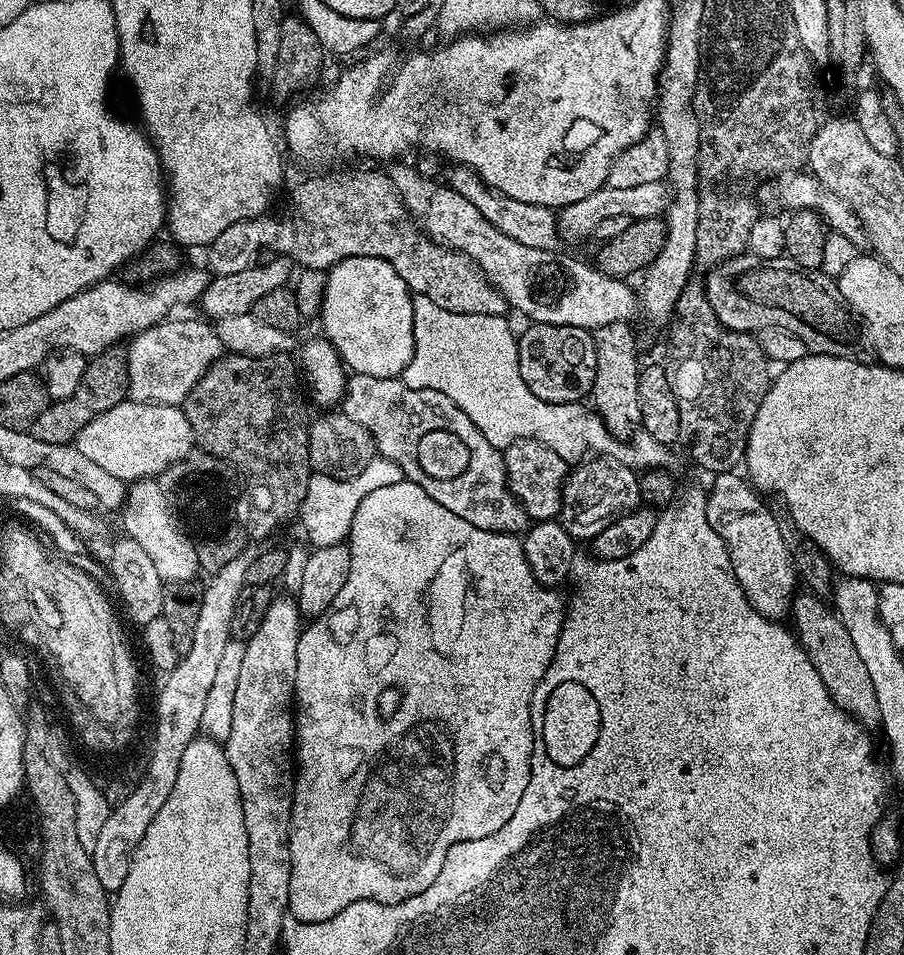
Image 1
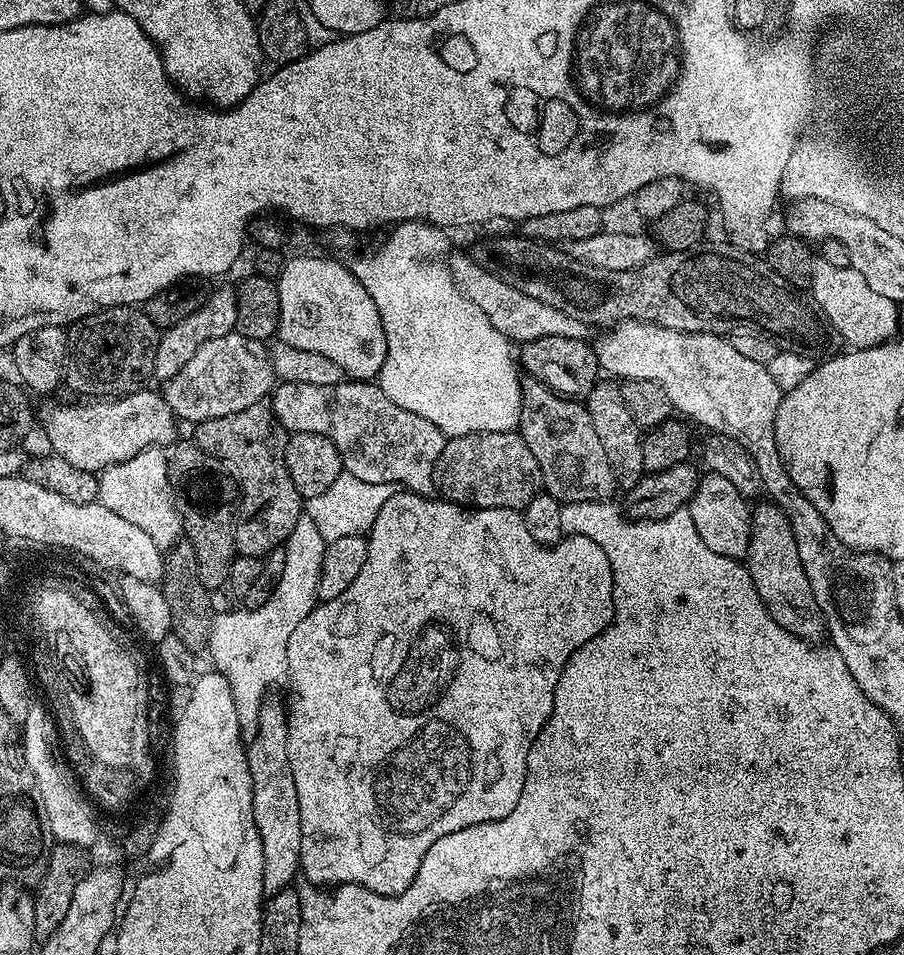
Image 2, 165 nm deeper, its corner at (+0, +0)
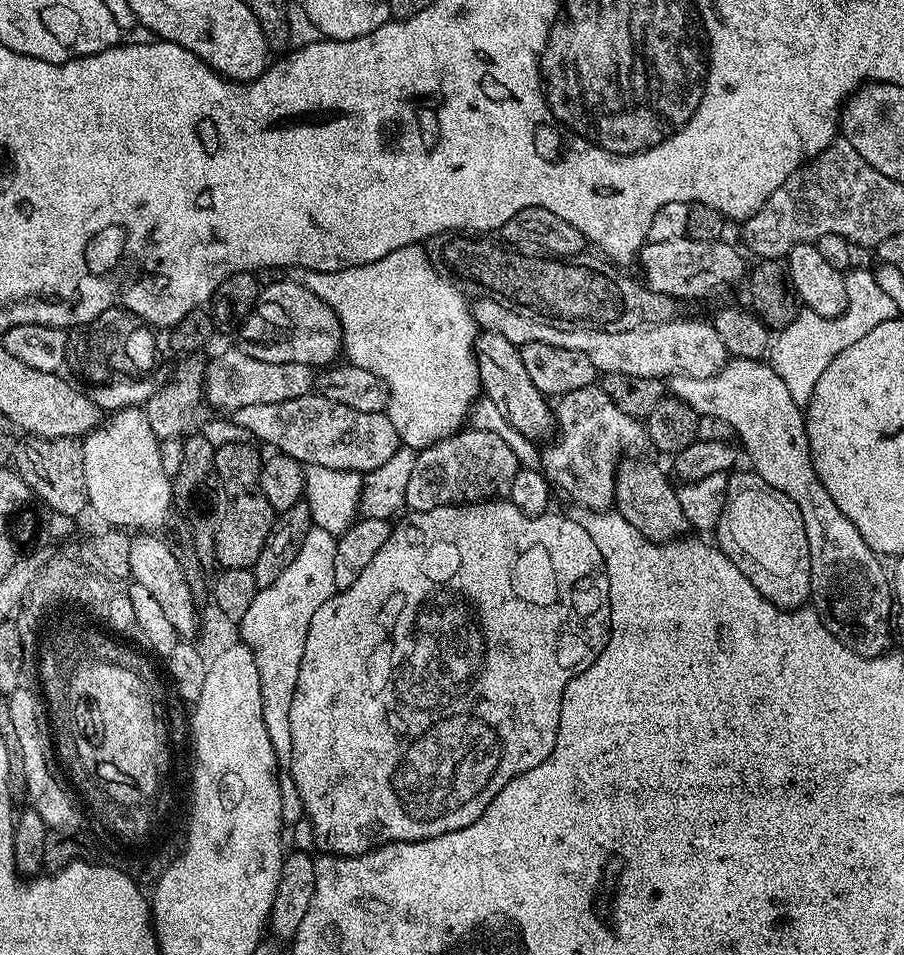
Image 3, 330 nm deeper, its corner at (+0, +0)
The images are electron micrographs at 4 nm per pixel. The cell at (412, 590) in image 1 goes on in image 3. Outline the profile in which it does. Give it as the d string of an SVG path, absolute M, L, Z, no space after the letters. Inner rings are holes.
M506 498L499 500L482 500L466 504L451 504L445 508L435 508L425 512L407 513L405 520L395 521L390 538L378 554L374 554L370 566L358 574L358 582L348 588L341 588L335 596L331 596L310 618L310 630L306 634L306 650L302 650L302 666L298 666L298 686L294 686L294 702L290 702L290 739L292 742L292 777L294 786L298 786L298 794L302 794L302 806L309 824L312 826L312 836L321 844L323 851L338 856L360 856L364 852L382 844L393 842L406 842L407 840L425 840L434 838L438 834L446 834L454 830L462 830L462 826L470 826L494 802L494 798L514 778L518 778L526 770L546 762L556 745L558 730L560 729L560 711L562 710L562 694L566 686L576 675L583 672L585 667L596 658L596 653L601 652L608 645L610 625L610 582L606 574L606 566L602 554L598 554L598 546L594 546L594 538L586 534L586 530L576 520L564 516L527 516L518 510Z

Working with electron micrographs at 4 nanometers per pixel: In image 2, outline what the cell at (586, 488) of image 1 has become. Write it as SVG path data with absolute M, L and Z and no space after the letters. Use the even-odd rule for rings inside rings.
M525 375L520 382L524 401L520 407L519 434L530 446L530 454L538 458L538 466L544 479L542 488L547 495L564 504L607 501L618 481L598 434L594 434L594 422L590 422L587 407L579 399L557 396L545 384L533 376Z

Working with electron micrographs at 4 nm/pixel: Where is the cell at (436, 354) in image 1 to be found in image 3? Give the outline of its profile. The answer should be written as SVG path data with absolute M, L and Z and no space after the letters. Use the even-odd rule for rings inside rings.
M400 247L398 250L386 254L386 258L378 258L378 262L370 262L357 268L347 268L337 272L304 272L302 282L318 299L326 302L336 311L336 317L340 319L342 352L347 363L362 366L362 370L370 370L370 374L377 376L386 386L388 391L386 415L390 418L390 422L394 422L394 430L398 430L401 445L419 450L427 448L430 444L437 444L442 438L452 435L453 432L461 431L462 425L469 419L472 405L476 403L482 392L480 374L476 364L476 338L478 335L476 319L472 317L469 301L467 299L464 301L465 293L449 277L438 271L423 247Z

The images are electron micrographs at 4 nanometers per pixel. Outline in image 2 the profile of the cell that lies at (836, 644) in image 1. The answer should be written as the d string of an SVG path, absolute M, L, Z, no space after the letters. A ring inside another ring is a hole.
M765 502L751 509L752 514L752 540L748 543L748 555L746 567L752 575L754 586L766 606L766 610L772 608L769 614L776 612L774 622L782 626L790 634L794 634L800 640L809 642L823 641L826 636L824 615L814 602L814 590L810 588L810 578L804 580L806 570L800 572L802 558L796 560L798 546L794 542L794 530L786 518L786 514L777 504Z

